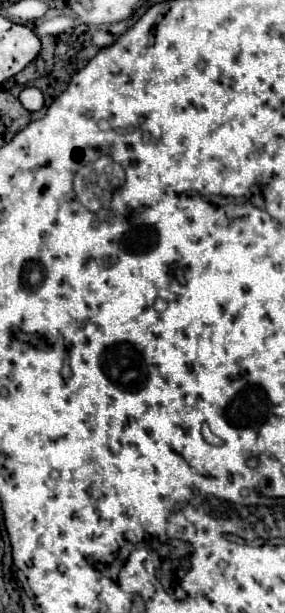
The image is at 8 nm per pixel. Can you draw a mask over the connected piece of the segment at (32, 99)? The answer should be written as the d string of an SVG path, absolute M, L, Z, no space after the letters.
M24 87L18 99L20 99L22 107L28 111L40 111L44 105L44 97L36 87Z

